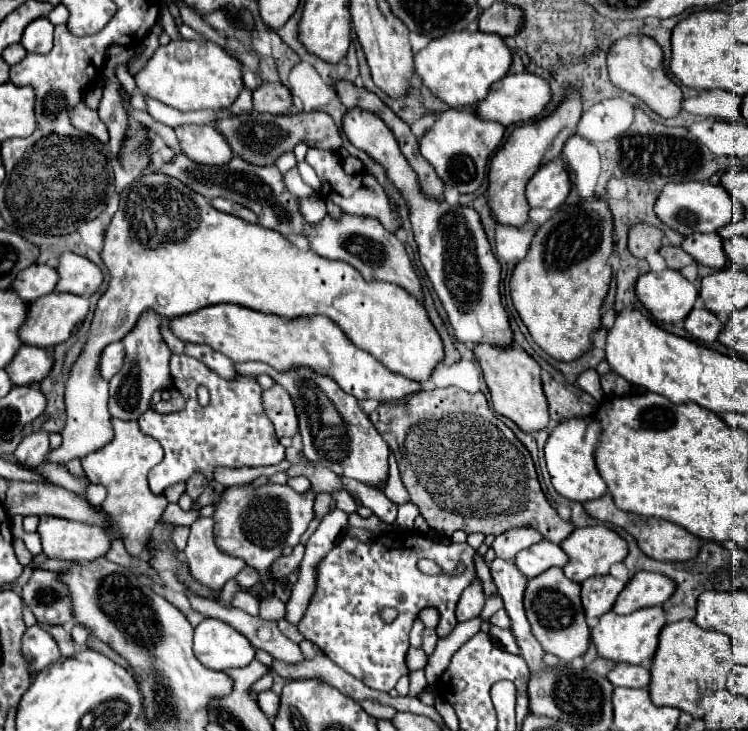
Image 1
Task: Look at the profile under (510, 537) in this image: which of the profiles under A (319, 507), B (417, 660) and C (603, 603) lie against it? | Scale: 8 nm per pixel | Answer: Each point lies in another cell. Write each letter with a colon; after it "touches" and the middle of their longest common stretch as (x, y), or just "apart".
A: apart
B: apart
C: apart

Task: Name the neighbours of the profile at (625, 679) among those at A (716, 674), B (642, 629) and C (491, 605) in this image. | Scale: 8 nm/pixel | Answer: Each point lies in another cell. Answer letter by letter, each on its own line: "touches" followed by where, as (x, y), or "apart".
A: touches (651, 676)
B: touches (633, 664)
C: apart

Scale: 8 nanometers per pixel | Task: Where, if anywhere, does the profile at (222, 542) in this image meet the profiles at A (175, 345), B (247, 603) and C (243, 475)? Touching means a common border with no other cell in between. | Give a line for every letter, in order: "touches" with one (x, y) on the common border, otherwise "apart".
A: apart
B: apart
C: touches (238, 485)

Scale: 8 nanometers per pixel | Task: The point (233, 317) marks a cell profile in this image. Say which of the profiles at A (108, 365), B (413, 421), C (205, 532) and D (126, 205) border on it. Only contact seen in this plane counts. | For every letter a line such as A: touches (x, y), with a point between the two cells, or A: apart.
A: apart
B: touches (401, 400)
C: apart
D: touches (306, 315)

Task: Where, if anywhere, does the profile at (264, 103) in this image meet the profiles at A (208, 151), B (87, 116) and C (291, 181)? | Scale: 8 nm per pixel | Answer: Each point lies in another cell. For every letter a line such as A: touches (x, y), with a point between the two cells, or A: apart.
A: apart
B: apart
C: apart

